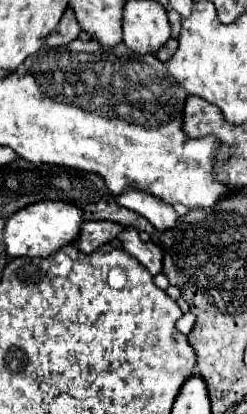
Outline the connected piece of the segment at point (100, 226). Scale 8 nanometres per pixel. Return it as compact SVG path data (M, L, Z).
M86 221L82 223L80 237L76 237L72 245L82 253L92 253L100 245L112 241L118 235L118 227L120 225L110 223L110 221Z

